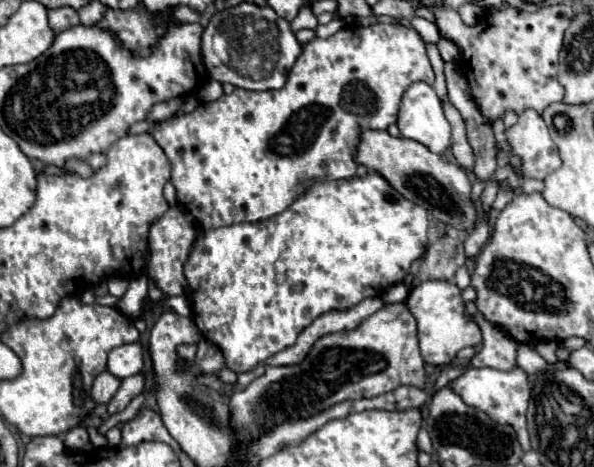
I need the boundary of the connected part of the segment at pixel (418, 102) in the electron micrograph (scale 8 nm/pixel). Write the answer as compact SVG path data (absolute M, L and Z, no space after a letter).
M413 83L405 91L397 125L399 125L401 137L411 137L411 139L423 143L429 151L433 151L437 155L443 155L451 143L451 125L443 115L443 105L441 105L437 93L433 91L433 87L427 83Z

